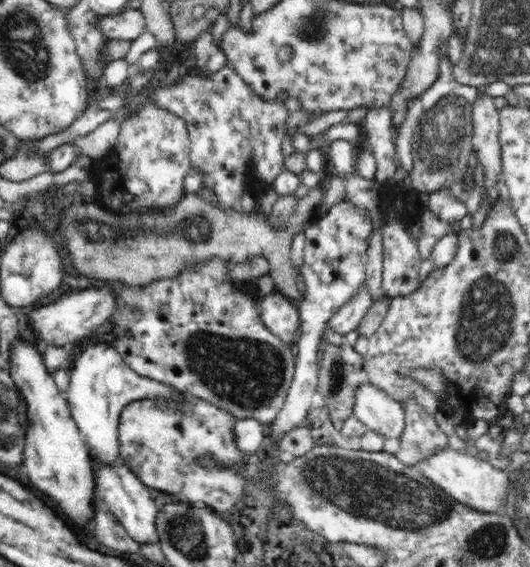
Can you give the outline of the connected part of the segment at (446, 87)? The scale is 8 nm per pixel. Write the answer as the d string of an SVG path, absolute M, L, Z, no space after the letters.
M447 56L439 61L439 76L435 82L419 97L424 110L429 110L434 107L441 99L449 95L463 97L467 103L473 104L477 95L478 88L461 84L454 78L451 69L450 58Z

